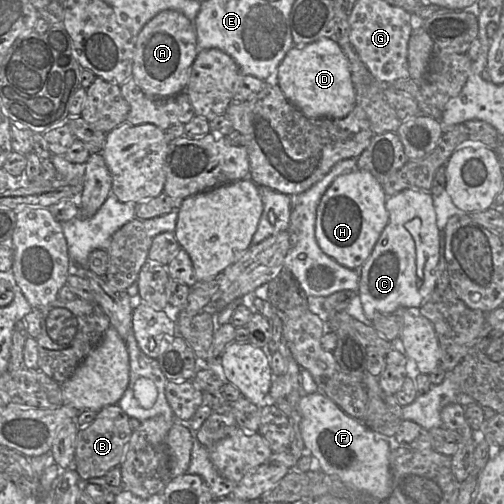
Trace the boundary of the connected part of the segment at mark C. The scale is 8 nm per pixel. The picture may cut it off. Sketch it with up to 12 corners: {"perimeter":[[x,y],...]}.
{"perimeter":[[388,196],[360,268],[366,318],[420,307],[437,284],[433,196]]}

